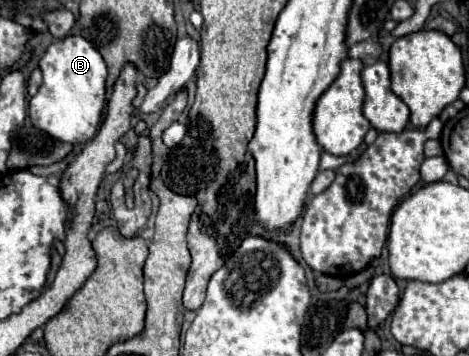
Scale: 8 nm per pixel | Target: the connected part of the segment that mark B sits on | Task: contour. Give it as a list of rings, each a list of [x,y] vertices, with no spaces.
[[[68,35],[52,43],[38,65],[42,71],[42,85],[28,103],[32,125],[64,143],[80,145],[90,141],[100,127],[104,111],[106,65],[102,55],[82,35]]]

